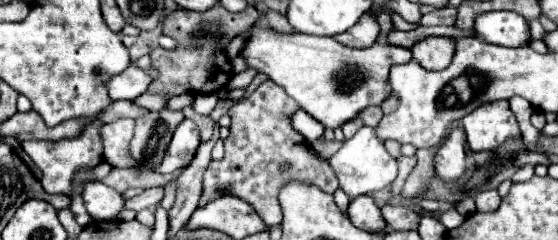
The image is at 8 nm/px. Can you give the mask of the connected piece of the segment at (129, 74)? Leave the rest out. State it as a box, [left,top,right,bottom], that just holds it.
[108,64,152,100]

